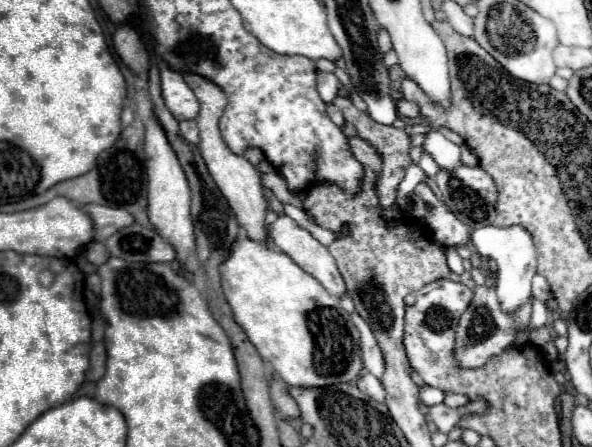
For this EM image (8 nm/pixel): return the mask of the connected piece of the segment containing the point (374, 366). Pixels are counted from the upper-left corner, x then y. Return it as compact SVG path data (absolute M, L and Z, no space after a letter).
M352 312L352 322L360 330L360 350L362 350L364 370L374 374L376 378L380 378L382 372L384 372L384 358L382 358L382 352L376 344L376 338L374 338L370 326L360 318L358 312Z

